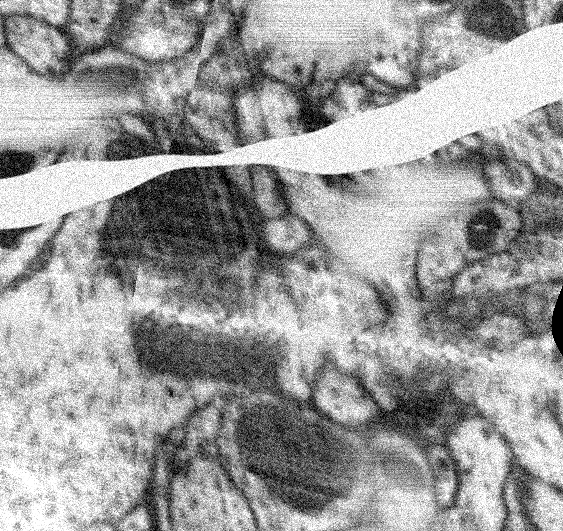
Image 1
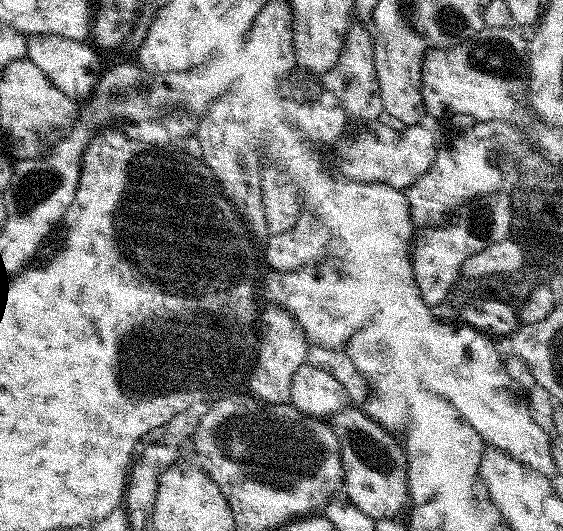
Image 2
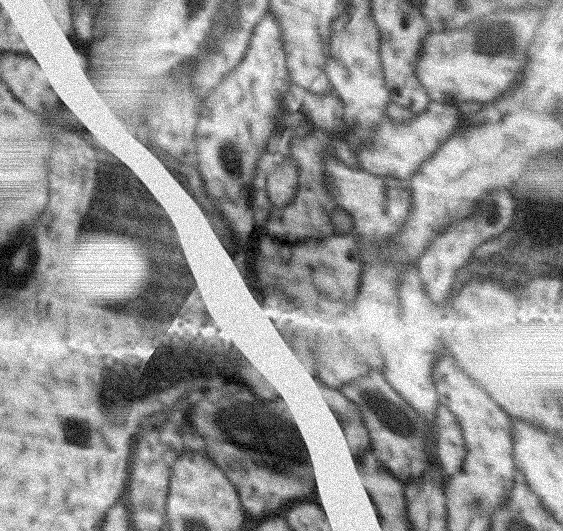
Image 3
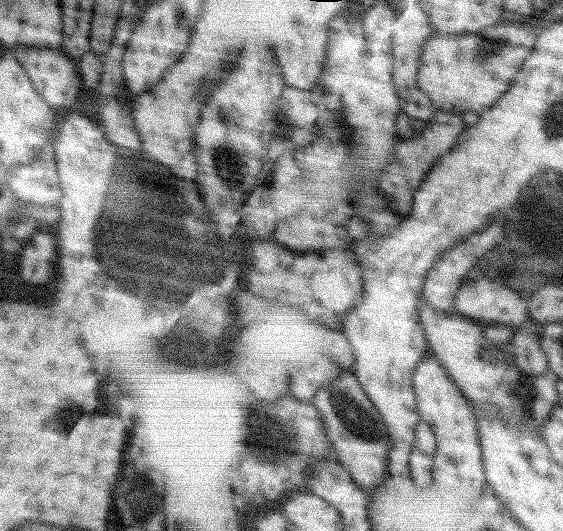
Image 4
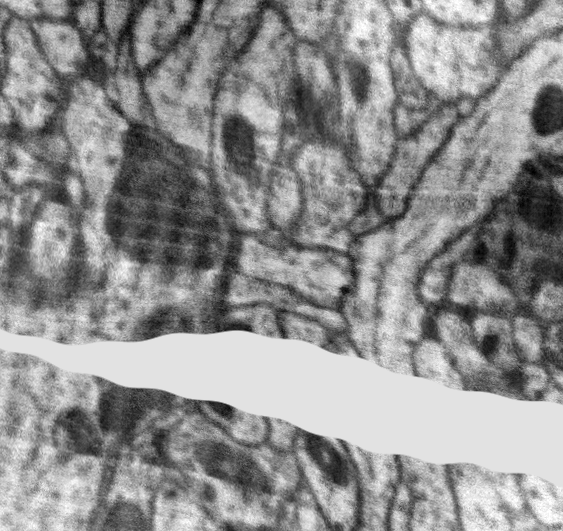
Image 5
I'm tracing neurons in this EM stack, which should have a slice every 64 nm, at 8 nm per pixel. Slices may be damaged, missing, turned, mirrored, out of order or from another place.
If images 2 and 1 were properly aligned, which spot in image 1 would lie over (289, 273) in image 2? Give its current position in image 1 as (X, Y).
(279, 257)

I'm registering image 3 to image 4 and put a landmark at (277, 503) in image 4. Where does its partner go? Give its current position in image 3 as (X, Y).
(276, 508)

